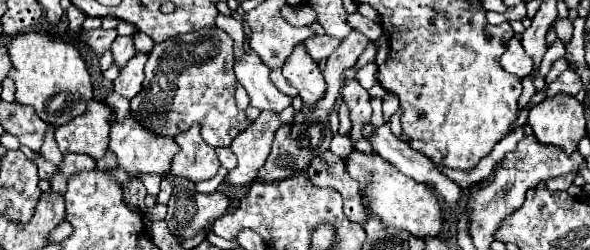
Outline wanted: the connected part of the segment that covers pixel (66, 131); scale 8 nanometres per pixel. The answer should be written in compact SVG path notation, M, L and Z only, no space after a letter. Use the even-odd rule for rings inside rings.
M96 99L86 101L86 113L56 127L56 143L62 153L86 153L100 159L108 149L108 117L112 109Z

